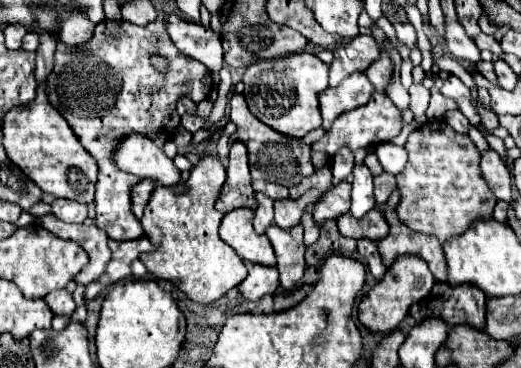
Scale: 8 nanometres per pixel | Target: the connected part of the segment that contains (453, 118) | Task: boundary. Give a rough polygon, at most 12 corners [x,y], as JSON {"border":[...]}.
{"border":[[447,111],[445,121],[461,135],[469,133],[469,121],[461,111]]}

